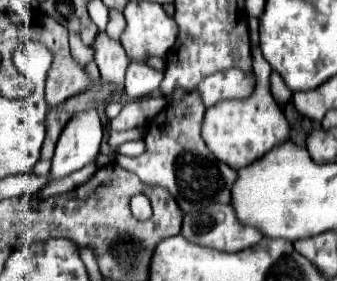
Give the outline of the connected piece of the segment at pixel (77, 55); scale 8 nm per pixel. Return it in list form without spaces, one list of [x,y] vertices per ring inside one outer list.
[[[70,32],[70,50],[72,50],[72,56],[74,56],[76,62],[88,64],[88,62],[94,60],[92,46],[84,46],[84,42],[80,42],[80,36],[72,34],[72,32]]]

